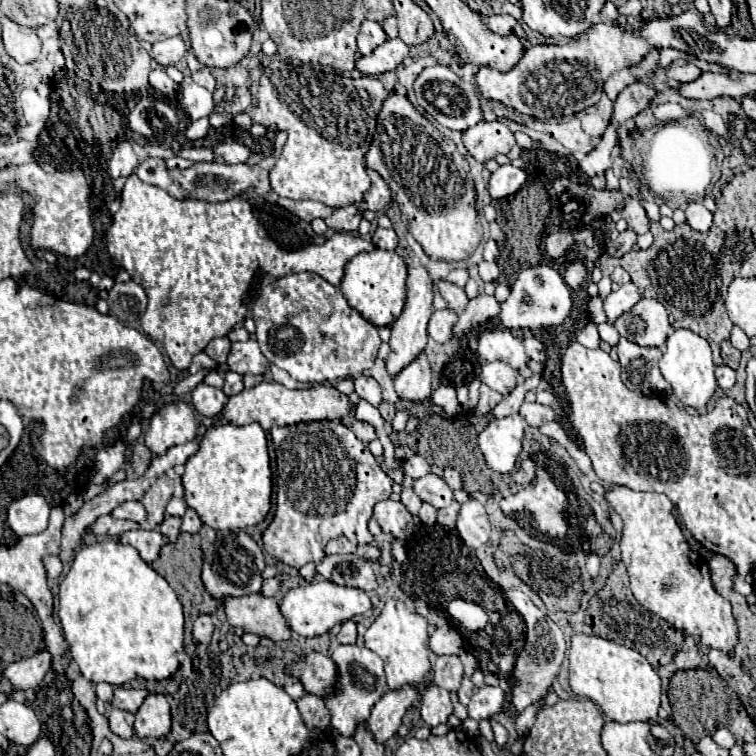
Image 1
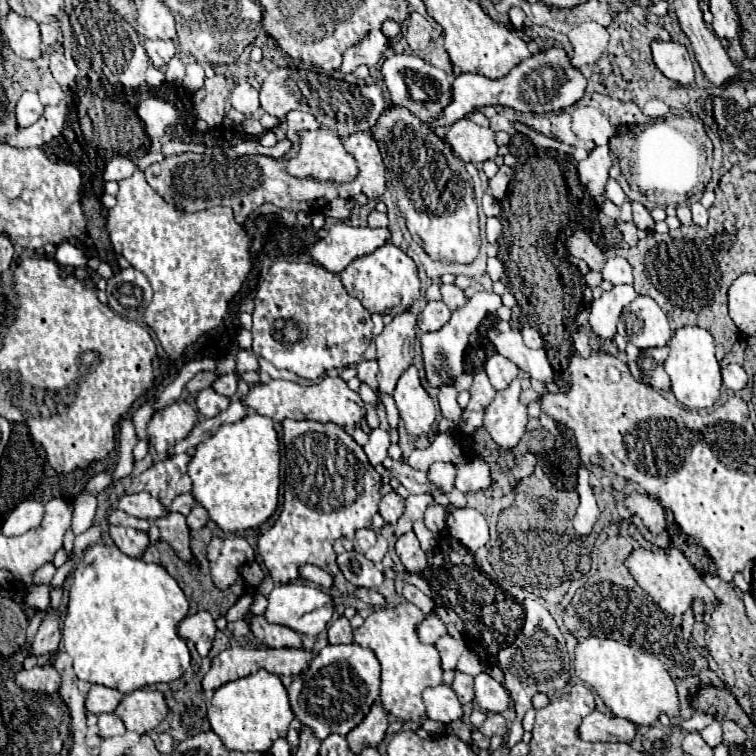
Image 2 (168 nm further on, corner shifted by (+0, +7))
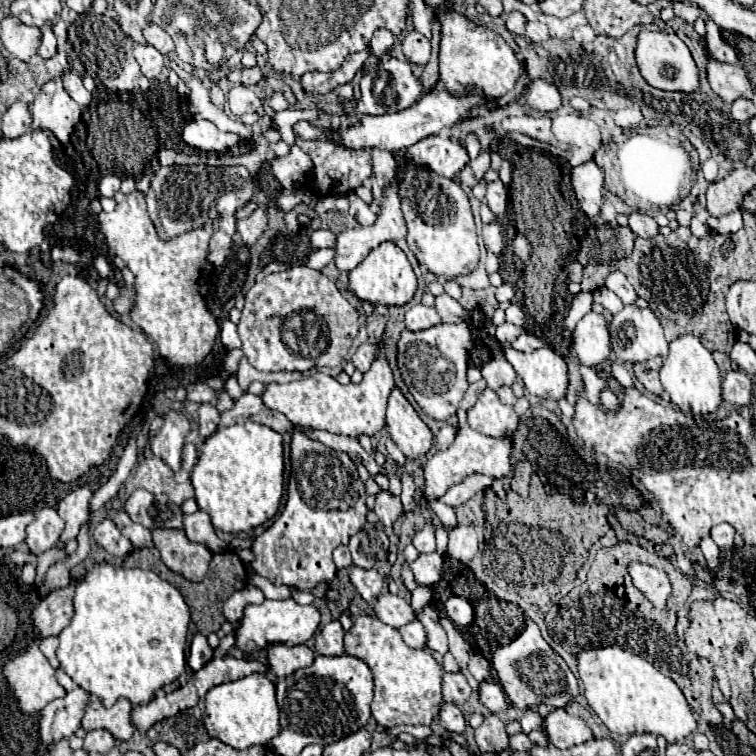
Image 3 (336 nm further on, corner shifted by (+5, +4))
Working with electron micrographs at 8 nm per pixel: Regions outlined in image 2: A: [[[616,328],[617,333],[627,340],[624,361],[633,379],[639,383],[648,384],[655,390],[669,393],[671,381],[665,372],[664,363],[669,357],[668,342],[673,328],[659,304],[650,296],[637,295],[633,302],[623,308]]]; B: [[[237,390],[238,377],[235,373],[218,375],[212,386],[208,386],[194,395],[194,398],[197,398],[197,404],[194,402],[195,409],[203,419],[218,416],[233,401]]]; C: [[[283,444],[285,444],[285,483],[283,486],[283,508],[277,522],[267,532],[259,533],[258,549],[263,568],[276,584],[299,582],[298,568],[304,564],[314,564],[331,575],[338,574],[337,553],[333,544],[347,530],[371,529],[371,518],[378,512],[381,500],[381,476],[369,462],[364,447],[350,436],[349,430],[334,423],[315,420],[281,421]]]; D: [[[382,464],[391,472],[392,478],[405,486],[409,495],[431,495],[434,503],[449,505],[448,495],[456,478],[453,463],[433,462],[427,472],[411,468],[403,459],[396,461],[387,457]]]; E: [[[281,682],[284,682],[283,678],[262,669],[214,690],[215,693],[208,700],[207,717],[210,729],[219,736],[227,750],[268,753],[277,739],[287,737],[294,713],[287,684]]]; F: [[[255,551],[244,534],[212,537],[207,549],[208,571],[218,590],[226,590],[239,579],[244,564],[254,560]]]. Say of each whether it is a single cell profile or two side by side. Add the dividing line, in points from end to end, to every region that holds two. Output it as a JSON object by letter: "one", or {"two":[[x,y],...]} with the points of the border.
{"A":{"two":[[627,343],[630,341],[641,348],[667,345]]},"B":{"two":[[212,386],[219,393],[232,398]]},"C":"one","D":{"two":[[427,472],[426,474],[429,478],[448,494]]},"E":"one","F":"one"}

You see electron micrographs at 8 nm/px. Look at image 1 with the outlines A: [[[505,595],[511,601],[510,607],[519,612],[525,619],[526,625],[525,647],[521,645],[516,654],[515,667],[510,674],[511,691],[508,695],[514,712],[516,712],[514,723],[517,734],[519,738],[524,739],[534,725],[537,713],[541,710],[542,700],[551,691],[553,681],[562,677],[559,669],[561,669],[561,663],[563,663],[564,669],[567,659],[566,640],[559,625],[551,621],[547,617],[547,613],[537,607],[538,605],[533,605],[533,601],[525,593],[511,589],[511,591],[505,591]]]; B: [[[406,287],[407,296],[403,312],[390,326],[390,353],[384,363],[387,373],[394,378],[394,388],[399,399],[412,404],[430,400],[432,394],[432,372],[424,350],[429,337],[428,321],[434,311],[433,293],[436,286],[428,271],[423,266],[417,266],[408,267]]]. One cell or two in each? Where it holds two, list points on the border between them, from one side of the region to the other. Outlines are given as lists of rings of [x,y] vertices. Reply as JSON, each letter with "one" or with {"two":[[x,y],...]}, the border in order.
{"A":{"two":[[541,700],[535,701],[516,715]]},"B":{"two":[[423,352],[407,364],[394,378]]}}

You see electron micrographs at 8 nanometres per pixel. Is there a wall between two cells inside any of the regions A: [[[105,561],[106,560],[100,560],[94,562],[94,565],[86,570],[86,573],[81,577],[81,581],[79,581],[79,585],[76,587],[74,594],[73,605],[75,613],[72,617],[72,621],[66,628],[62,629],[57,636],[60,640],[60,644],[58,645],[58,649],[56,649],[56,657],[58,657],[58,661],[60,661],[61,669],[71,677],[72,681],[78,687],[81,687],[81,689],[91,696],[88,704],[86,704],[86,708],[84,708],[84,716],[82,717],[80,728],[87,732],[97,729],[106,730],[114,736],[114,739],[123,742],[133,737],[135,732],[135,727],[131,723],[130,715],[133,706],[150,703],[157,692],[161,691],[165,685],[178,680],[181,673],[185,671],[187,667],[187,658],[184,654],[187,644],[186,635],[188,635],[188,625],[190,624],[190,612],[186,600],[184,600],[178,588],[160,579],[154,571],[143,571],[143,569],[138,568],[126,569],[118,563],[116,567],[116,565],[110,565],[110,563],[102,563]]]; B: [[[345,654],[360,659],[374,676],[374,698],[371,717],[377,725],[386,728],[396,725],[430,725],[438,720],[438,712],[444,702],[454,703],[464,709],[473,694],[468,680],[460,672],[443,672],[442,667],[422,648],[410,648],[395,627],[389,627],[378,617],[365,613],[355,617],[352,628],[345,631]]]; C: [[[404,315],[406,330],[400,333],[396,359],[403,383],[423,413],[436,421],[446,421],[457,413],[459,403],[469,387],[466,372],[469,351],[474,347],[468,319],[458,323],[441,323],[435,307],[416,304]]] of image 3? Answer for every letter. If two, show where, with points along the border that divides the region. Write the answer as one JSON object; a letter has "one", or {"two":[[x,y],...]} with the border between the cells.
{"A":{"two":[[91,697],[94,696],[104,706],[110,706],[122,697],[132,706]]},"B":{"two":[[443,672],[441,692],[444,701]]},"C":{"two":[[440,323],[422,330],[406,330]]}}

